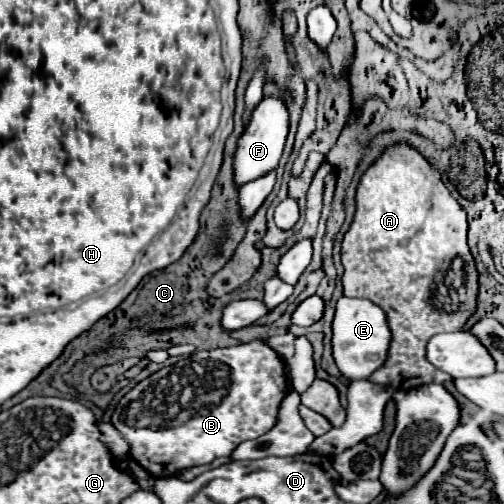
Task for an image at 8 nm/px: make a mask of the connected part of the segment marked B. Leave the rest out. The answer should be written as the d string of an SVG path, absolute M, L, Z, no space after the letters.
M258 338L258 340L252 340L248 344L238 344L234 348L218 348L218 350L200 350L200 352L194 352L192 356L188 356L186 360L178 360L176 364L172 366L164 366L160 372L152 374L150 378L142 380L140 384L136 384L116 406L114 414L112 414L112 424L114 428L130 442L130 456L134 460L138 460L138 464L142 468L146 468L152 476L156 478L162 478L162 476L174 476L176 472L184 470L184 468L192 468L192 466L200 466L200 464L210 464L212 460L216 458L222 458L222 456L230 456L230 452L244 440L254 440L262 434L266 434L270 428L274 428L276 424L276 418L278 418L278 408L280 408L280 402L284 400L284 396L288 394L288 378L286 378L286 368L284 368L284 360L278 356L276 350L272 350L264 338Z

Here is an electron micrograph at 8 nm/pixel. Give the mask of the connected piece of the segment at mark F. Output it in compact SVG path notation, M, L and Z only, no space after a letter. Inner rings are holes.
M268 94L262 98L258 108L254 110L252 124L248 124L246 132L238 140L238 148L234 154L234 182L238 186L256 180L258 176L274 170L280 162L286 138L290 130L290 116L288 116L288 106L282 96L278 94Z

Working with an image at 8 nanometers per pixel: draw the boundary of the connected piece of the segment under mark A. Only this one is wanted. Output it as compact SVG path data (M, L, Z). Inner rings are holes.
M396 142L384 148L374 164L362 174L356 188L356 214L342 240L342 284L344 296L370 298L378 304L386 312L392 330L388 360L382 370L372 376L374 382L394 390L409 390L428 382L444 384L450 380L450 376L426 360L426 344L436 334L462 330L476 310L478 272L466 244L466 230L466 212L450 196L440 172L408 142Z

